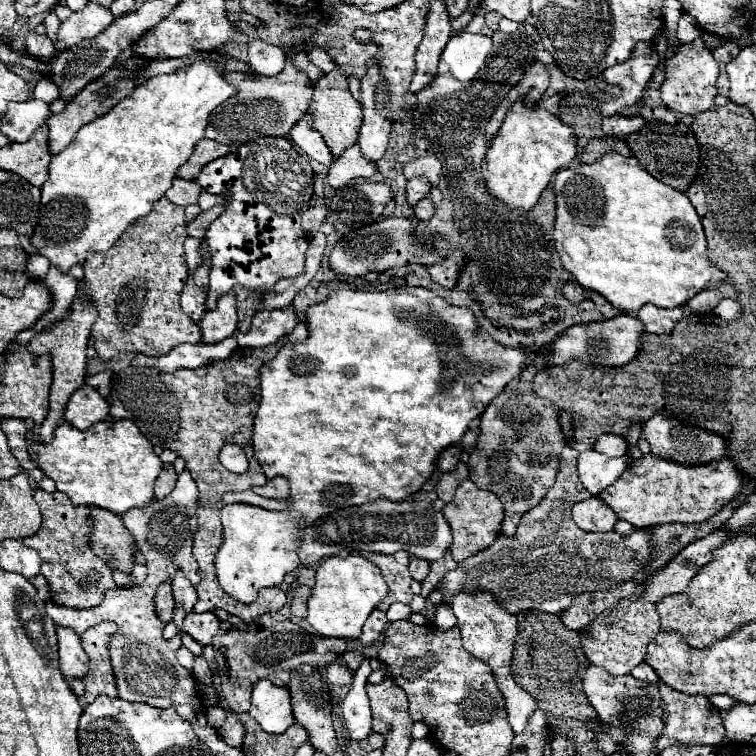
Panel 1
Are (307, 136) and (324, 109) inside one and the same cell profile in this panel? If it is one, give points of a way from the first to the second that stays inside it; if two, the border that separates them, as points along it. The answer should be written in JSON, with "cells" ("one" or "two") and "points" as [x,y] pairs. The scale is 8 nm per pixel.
{"cells":"two","points":[[310,110],[310,112],[314,115],[313,127],[323,136],[323,139],[325,140],[327,147],[329,147],[329,149],[331,150],[334,160]]}

